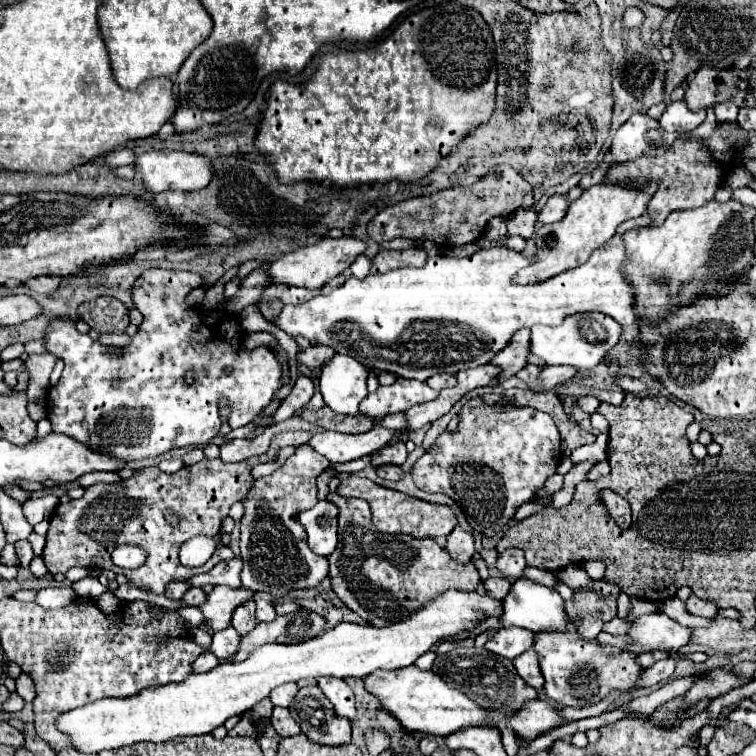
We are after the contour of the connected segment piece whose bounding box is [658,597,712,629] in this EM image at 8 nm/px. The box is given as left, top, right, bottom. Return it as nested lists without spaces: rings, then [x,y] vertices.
[[[669,598],[664,600],[664,602],[659,602],[658,608],[661,612],[666,614],[668,617],[676,620],[680,625],[690,627],[693,629],[700,628],[700,626],[708,626],[712,620],[708,618],[702,618],[699,616],[694,616],[686,611],[685,603],[679,598]]]

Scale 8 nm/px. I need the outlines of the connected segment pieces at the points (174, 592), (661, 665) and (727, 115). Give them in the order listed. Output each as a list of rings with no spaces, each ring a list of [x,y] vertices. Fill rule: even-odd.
[[[176,580],[176,582],[170,582],[168,584],[168,598],[174,598],[174,600],[180,600],[184,596],[184,592],[188,590],[190,586],[182,580]]]
[[[672,658],[658,660],[654,666],[644,670],[636,688],[648,688],[648,686],[654,686],[654,684],[666,682],[674,674],[674,668],[676,668],[676,660],[672,660]]]
[[[722,102],[722,104],[714,106],[714,114],[716,114],[718,122],[724,122],[724,120],[734,122],[736,116],[738,116],[738,108],[732,102]]]

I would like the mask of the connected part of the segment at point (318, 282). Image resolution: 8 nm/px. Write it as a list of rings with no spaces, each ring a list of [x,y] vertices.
[[[324,238],[314,246],[304,246],[298,248],[294,252],[284,254],[282,258],[278,258],[276,262],[270,264],[268,274],[276,284],[288,284],[288,286],[300,286],[300,288],[308,288],[308,290],[320,290],[330,278],[342,274],[346,268],[350,268],[350,264],[354,262],[354,258],[358,254],[362,254],[366,250],[366,242],[358,240],[358,238]]]

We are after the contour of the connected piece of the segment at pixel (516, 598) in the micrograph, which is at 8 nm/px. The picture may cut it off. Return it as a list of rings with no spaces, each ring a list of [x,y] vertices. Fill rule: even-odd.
[[[518,578],[508,596],[504,598],[504,616],[500,618],[500,626],[518,626],[518,628],[528,628],[532,632],[542,632],[542,630],[564,630],[566,628],[566,610],[564,610],[564,600],[562,596],[548,586],[536,584],[528,578]]]

